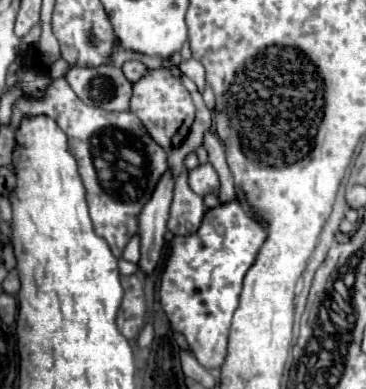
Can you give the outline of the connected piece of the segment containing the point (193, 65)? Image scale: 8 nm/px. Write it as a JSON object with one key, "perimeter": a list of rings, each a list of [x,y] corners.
{"perimeter":[[[187,59],[179,67],[181,67],[183,75],[193,79],[195,85],[199,87],[199,91],[203,91],[203,85],[205,85],[205,69],[203,69],[203,65],[197,59]]]}

